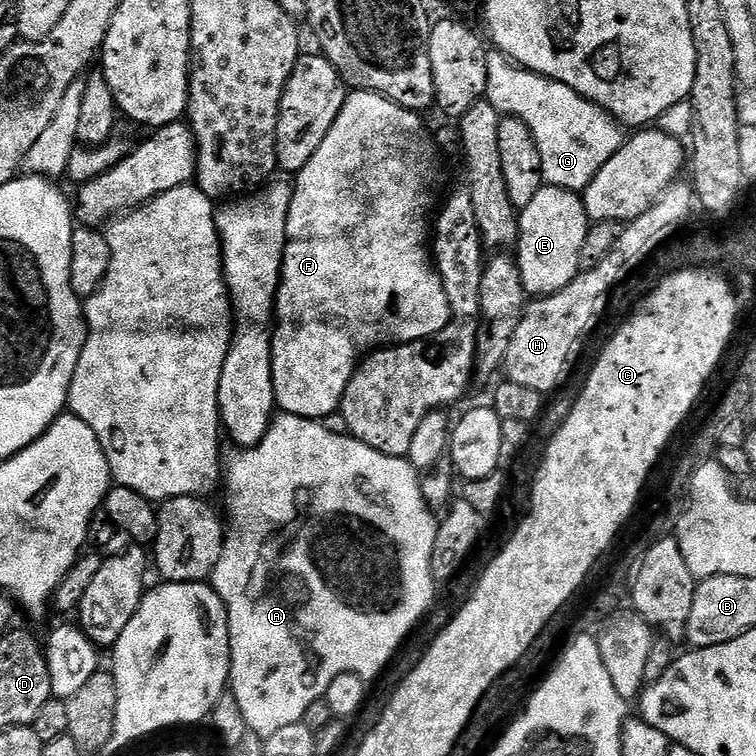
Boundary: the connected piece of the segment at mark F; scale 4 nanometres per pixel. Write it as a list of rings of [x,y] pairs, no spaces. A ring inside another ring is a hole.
[[[349,91],[334,126],[330,126],[330,134],[322,138],[322,146],[318,146],[314,158],[310,158],[310,162],[306,162],[306,166],[295,177],[288,211],[288,241],[284,247],[284,265],[280,271],[280,291],[276,294],[272,334],[272,381],[280,412],[305,416],[307,420],[323,421],[324,417],[333,415],[339,409],[342,394],[346,394],[346,386],[365,354],[385,346],[427,340],[441,332],[452,317],[444,283],[430,251],[430,221],[441,199],[440,183],[444,180],[444,164],[440,161],[440,152],[436,149],[427,126],[420,120],[423,120],[421,113],[412,112],[393,100],[379,96],[377,92]]]

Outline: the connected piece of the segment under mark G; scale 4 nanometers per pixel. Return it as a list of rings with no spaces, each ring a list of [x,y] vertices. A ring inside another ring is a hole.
[[[499,50],[488,53],[484,94],[501,117],[518,118],[534,134],[538,154],[542,154],[542,174],[547,187],[583,193],[598,170],[624,145],[625,129],[604,108],[582,98],[562,82],[512,63]]]

